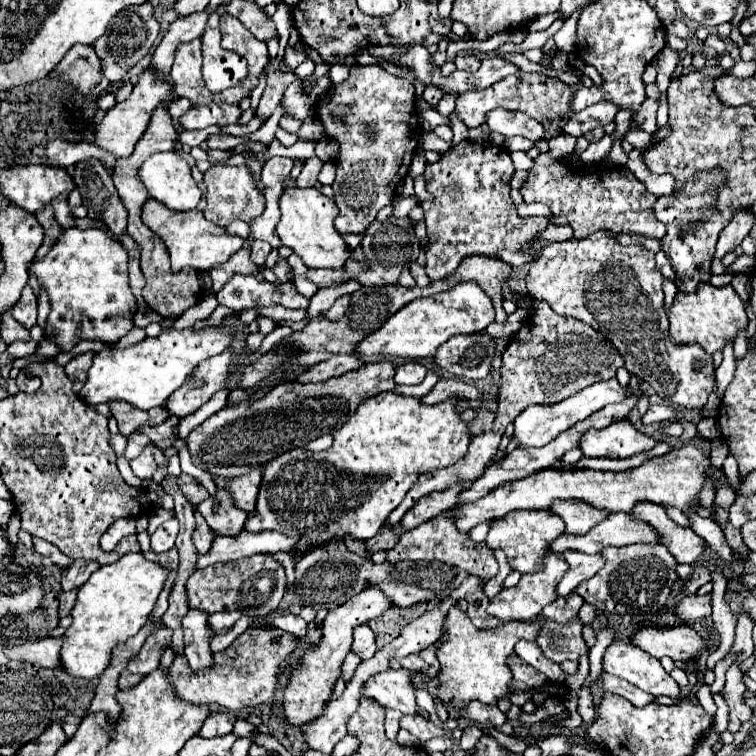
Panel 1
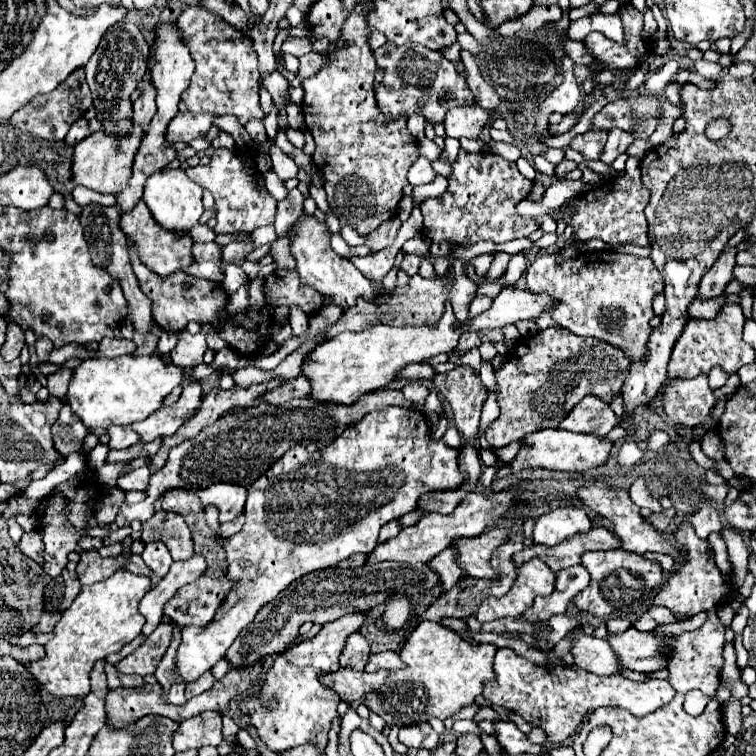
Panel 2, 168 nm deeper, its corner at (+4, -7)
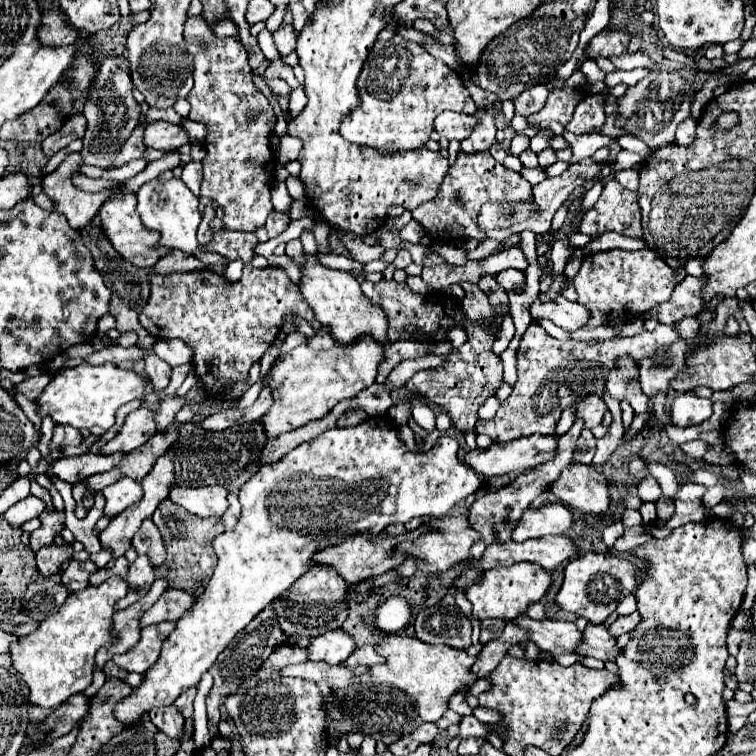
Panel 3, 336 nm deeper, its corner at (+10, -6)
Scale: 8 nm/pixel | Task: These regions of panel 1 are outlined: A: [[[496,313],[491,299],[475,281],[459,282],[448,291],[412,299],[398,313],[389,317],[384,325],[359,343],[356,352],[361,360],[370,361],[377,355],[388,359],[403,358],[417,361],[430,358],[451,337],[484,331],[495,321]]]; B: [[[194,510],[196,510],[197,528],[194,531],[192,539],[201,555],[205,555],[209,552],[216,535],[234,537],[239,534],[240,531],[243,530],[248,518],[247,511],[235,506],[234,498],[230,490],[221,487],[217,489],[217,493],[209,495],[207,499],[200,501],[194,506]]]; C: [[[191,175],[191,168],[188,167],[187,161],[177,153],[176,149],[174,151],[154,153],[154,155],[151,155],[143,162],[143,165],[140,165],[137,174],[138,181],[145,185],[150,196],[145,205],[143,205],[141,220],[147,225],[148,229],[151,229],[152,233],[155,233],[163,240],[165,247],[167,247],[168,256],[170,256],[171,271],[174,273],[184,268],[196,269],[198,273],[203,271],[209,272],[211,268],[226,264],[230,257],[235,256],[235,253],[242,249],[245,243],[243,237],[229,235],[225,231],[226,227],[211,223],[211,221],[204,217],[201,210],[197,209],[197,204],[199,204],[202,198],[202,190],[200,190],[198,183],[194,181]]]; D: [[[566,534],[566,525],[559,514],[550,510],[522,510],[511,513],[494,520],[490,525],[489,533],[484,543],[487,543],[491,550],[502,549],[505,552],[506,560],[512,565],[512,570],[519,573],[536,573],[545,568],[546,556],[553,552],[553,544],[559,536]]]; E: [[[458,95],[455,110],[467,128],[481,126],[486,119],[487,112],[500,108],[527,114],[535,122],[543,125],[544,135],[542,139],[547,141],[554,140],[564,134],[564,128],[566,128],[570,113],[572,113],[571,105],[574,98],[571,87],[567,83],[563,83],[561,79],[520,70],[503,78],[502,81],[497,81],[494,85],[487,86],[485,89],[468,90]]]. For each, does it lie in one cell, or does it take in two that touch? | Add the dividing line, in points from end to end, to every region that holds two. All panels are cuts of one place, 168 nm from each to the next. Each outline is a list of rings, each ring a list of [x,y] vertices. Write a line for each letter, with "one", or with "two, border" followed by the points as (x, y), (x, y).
A: one
B: two, border (196, 514), (206, 523), (216, 534)
C: two, border (150, 198), (152, 197), (174, 210), (181, 211), (196, 208)
D: one
E: one

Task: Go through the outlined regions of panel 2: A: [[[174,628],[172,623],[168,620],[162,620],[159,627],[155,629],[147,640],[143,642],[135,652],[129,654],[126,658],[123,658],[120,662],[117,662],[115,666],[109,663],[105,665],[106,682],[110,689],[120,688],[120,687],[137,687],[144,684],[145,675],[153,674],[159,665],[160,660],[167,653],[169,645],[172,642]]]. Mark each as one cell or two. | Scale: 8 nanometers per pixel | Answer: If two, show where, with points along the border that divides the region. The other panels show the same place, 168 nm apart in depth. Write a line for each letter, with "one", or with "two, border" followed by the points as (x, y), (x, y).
A: two, border (114, 667), (123, 673), (138, 674), (142, 677)

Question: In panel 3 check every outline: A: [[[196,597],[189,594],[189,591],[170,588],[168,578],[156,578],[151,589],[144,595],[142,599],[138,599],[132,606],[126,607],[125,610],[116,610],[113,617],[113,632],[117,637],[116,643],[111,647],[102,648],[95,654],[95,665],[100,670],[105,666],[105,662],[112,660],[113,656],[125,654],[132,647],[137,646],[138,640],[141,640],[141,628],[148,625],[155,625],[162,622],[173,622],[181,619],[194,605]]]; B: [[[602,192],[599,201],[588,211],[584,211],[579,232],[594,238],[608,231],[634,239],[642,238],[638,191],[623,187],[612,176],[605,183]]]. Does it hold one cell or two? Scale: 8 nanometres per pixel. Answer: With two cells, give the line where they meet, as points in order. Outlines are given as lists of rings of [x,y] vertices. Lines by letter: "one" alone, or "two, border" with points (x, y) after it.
A: two, border (169, 588), (140, 617), (141, 627)
B: one

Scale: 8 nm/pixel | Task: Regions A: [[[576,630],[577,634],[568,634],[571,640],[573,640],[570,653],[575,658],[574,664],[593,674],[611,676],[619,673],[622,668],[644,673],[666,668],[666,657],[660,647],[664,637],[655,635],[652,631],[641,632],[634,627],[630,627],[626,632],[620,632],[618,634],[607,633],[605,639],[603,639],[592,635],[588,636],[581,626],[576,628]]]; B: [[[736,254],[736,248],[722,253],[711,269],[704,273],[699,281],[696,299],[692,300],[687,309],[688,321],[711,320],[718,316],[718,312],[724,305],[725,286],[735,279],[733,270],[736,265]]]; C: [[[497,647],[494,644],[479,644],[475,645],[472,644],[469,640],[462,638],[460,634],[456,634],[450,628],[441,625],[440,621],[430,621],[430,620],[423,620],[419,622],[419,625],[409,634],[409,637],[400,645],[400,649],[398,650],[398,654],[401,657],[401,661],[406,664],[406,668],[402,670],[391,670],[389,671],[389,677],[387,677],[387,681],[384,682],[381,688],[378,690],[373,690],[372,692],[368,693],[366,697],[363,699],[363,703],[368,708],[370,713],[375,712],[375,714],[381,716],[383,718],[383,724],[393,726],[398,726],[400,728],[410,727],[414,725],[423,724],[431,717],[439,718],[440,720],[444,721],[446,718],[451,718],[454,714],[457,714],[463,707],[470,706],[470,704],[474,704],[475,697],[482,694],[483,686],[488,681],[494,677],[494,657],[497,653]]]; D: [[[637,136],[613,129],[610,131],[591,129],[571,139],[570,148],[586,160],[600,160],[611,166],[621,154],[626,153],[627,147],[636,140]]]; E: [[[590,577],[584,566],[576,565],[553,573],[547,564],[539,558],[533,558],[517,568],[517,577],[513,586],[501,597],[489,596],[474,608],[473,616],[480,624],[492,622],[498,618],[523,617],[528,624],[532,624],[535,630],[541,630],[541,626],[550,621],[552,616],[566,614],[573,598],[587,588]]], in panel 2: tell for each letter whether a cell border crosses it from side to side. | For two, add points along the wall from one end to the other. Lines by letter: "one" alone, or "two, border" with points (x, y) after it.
A: two, border (603, 639), (607, 642), (622, 667)
B: two, border (723, 294), (709, 299), (696, 299)
C: one
D: two, border (609, 131), (602, 151), (598, 155), (599, 159)
E: two, border (556, 573), (552, 591), (546, 595), (538, 595), (522, 615)

